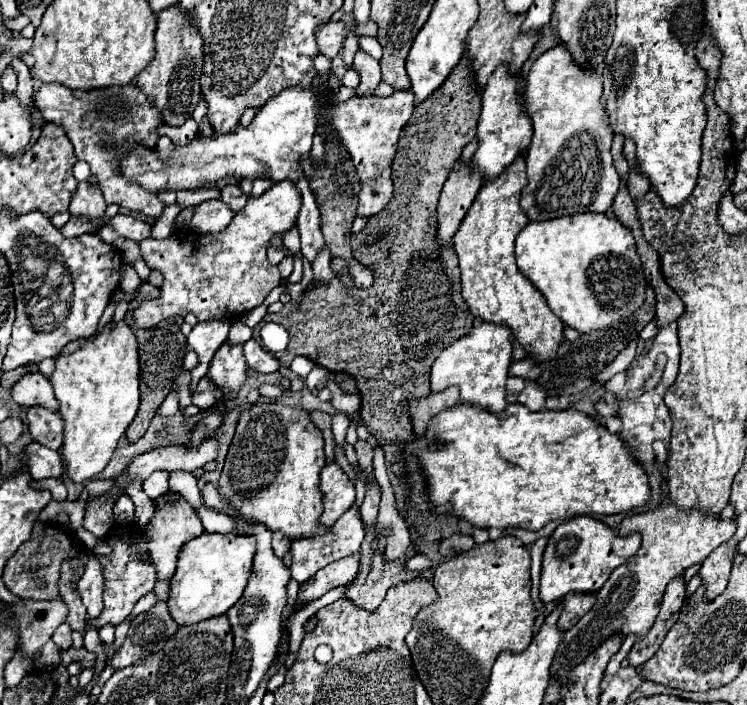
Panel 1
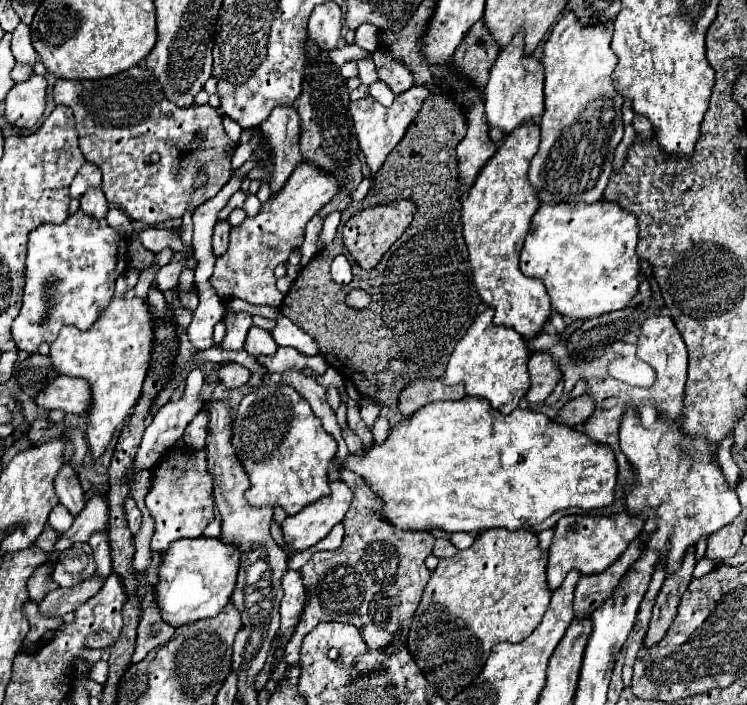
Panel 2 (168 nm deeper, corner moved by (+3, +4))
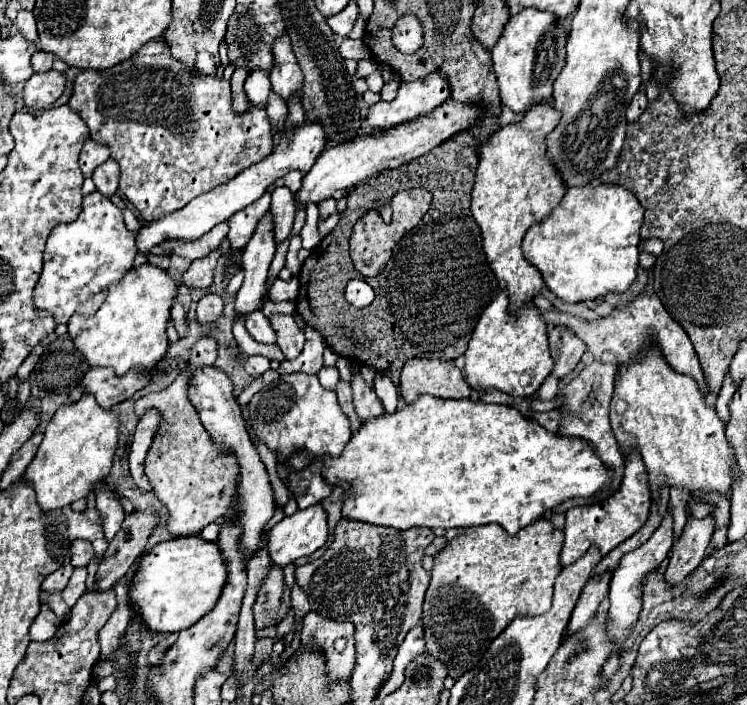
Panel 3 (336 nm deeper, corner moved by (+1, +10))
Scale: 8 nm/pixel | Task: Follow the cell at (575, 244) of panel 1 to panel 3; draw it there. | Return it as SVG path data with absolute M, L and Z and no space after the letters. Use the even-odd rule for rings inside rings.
M587 184L583 188L569 188L553 208L551 216L541 224L531 226L531 230L523 238L523 256L531 262L543 276L545 286L563 302L575 304L585 300L595 300L609 292L625 292L637 278L639 268L639 250L637 244L641 242L639 230L643 224L643 206L639 204L637 196L623 186L613 184Z

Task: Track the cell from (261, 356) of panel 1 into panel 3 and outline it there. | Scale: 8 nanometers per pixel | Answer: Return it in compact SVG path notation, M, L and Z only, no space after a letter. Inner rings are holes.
M255 310L253 314L247 316L245 326L247 326L249 334L253 336L253 340L257 340L261 344L275 344L275 330L271 328L269 320L259 310Z

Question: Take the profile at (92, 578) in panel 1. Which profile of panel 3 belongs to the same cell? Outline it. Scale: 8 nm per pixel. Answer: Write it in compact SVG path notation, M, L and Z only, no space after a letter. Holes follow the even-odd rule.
M109 486L103 492L97 492L97 510L101 514L103 520L103 532L107 542L111 542L111 538L115 538L115 534L121 528L121 522L125 518L125 512L121 508L121 504L115 498L115 490Z

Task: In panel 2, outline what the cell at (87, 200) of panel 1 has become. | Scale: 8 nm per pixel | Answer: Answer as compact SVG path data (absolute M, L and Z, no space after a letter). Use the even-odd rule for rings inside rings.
M85 162L71 182L71 198L81 198L85 188L93 184L101 184L101 170L95 164Z

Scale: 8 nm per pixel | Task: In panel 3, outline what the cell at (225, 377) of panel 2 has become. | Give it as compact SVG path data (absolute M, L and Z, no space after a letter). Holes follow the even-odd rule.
M249 356L245 360L245 372L253 378L261 376L265 370L269 370L269 360L267 358L261 358L261 356Z

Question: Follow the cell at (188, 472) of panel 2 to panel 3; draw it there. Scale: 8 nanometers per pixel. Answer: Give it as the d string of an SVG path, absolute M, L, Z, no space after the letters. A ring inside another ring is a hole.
M203 338L197 342L197 346L193 346L188 367L181 371L171 386L159 392L149 392L135 402L137 416L143 416L147 408L157 408L161 412L159 428L145 458L145 474L153 486L155 496L167 506L167 532L171 536L199 534L203 526L227 514L231 496L235 494L239 474L237 460L231 454L221 456L219 448L205 432L195 406L191 406L187 398L187 386L192 373L200 367L213 365L217 356L217 342L213 338Z

